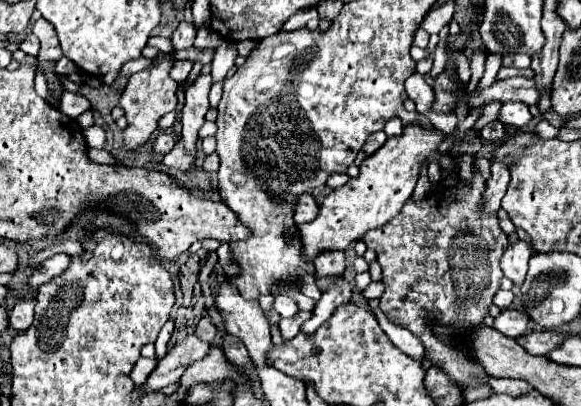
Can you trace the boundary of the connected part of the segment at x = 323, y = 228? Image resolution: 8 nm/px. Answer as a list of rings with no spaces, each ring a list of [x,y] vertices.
[[[417,122],[405,126],[401,136],[389,136],[377,152],[363,160],[361,174],[357,178],[349,178],[345,186],[333,190],[323,200],[319,216],[313,222],[299,224],[307,258],[313,260],[323,250],[345,250],[351,242],[361,240],[367,230],[381,228],[383,224],[387,224],[409,200],[417,184],[421,166],[427,164],[433,154],[437,154],[439,144],[445,138],[445,132],[437,128],[425,128]]]

